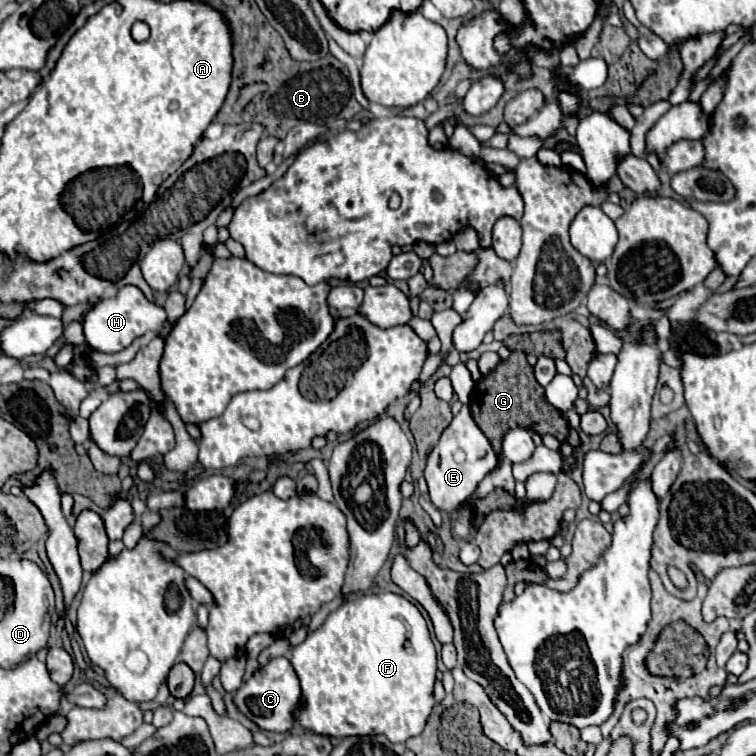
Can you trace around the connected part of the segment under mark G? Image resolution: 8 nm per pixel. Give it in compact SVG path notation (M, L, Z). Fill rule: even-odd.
M512 351L506 361L500 361L494 371L490 371L484 379L480 379L474 385L474 393L470 397L470 411L482 433L490 439L492 447L498 451L498 455L502 435L512 427L526 427L538 431L540 435L550 433L560 443L564 443L568 437L568 421L564 413L554 409L546 401L544 387L534 379L534 369L528 365L526 353L522 351Z

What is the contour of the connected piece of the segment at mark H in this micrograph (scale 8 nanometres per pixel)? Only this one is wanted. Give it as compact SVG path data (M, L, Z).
M126 285L116 293L116 297L100 299L88 311L88 315L84 319L84 339L86 339L86 345L94 351L118 353L118 351L126 349L136 337L140 337L148 331L160 333L162 327L166 325L166 321L168 321L168 317L162 307L156 307L154 303L146 301L146 297L142 295L142 291L138 287Z

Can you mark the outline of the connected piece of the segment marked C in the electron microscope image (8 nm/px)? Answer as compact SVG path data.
M274 657L266 667L254 671L250 681L246 681L240 689L232 693L232 701L242 715L246 715L252 723L256 723L262 731L288 731L294 727L292 711L300 699L298 677L286 657Z

